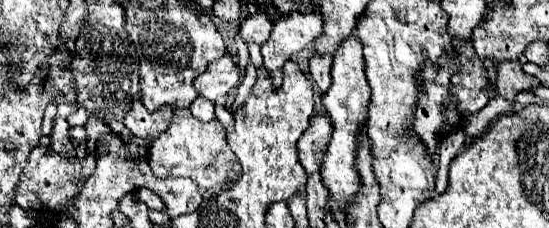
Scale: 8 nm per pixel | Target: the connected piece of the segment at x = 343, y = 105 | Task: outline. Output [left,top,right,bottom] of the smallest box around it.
[322,35,370,209]

